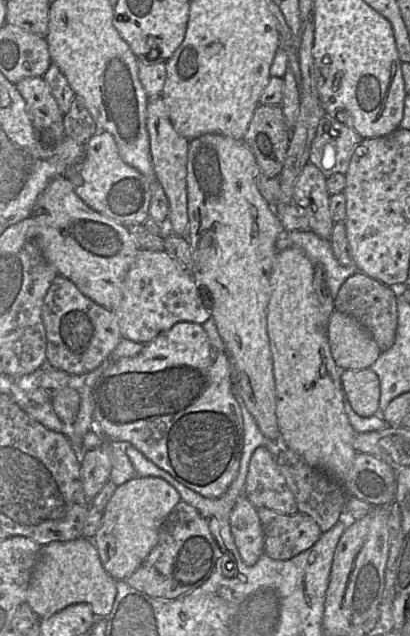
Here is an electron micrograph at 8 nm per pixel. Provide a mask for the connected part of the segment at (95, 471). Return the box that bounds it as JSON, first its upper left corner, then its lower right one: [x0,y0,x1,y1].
[81,448,111,499]

